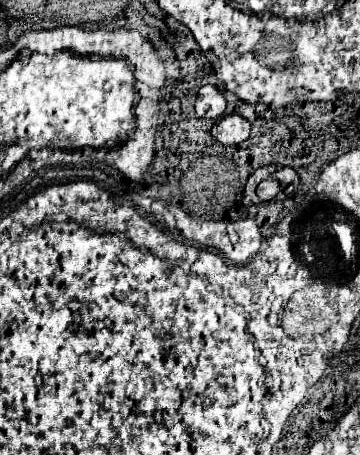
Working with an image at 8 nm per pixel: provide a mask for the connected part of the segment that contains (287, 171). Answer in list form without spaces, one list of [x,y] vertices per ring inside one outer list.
[[[278,168],[276,178],[278,178],[278,180],[280,180],[284,186],[286,186],[286,184],[290,184],[291,182],[293,182],[295,185],[299,185],[300,183],[298,175],[294,170],[292,170],[292,168],[282,168],[282,170]]]

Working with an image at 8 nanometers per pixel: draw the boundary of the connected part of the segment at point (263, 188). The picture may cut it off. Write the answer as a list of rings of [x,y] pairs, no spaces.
[[[266,178],[266,180],[262,180],[262,182],[258,184],[258,190],[256,190],[256,194],[258,194],[258,198],[260,198],[262,202],[270,202],[278,192],[280,192],[280,182],[278,182],[276,178]]]

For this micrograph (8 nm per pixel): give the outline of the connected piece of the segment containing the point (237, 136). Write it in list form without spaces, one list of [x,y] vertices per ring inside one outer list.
[[[236,114],[224,116],[212,126],[212,136],[218,142],[222,142],[224,146],[240,144],[248,138],[248,134],[250,134],[250,122],[242,116],[236,116]]]

